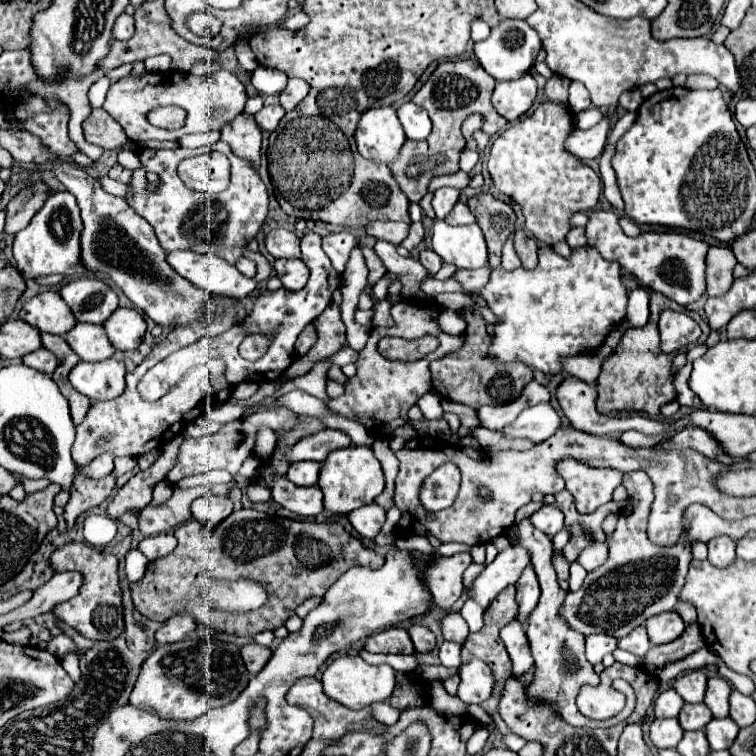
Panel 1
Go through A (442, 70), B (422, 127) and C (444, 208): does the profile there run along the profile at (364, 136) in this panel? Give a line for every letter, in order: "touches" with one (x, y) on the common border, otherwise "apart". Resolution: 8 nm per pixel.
A: touches (398, 154)
B: touches (400, 123)
C: apart

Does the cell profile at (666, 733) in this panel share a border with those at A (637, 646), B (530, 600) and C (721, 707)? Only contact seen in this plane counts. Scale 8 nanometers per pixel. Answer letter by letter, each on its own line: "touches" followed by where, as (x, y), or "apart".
A: apart
B: apart
C: apart

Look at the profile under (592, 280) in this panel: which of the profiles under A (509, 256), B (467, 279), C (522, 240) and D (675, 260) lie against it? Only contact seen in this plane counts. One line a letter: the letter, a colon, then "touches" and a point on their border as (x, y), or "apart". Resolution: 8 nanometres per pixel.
A: touches (509, 270)
B: touches (487, 281)
C: touches (537, 262)
D: touches (604, 258)

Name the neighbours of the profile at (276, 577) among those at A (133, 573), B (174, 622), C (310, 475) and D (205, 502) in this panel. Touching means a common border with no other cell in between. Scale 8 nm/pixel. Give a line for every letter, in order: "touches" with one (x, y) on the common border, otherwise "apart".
A: touches (143, 575)
B: touches (182, 613)
C: apart
D: touches (215, 527)

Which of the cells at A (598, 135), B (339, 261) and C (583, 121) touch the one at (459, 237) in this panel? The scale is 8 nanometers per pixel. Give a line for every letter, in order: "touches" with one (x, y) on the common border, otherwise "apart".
A: apart
B: apart
C: apart

